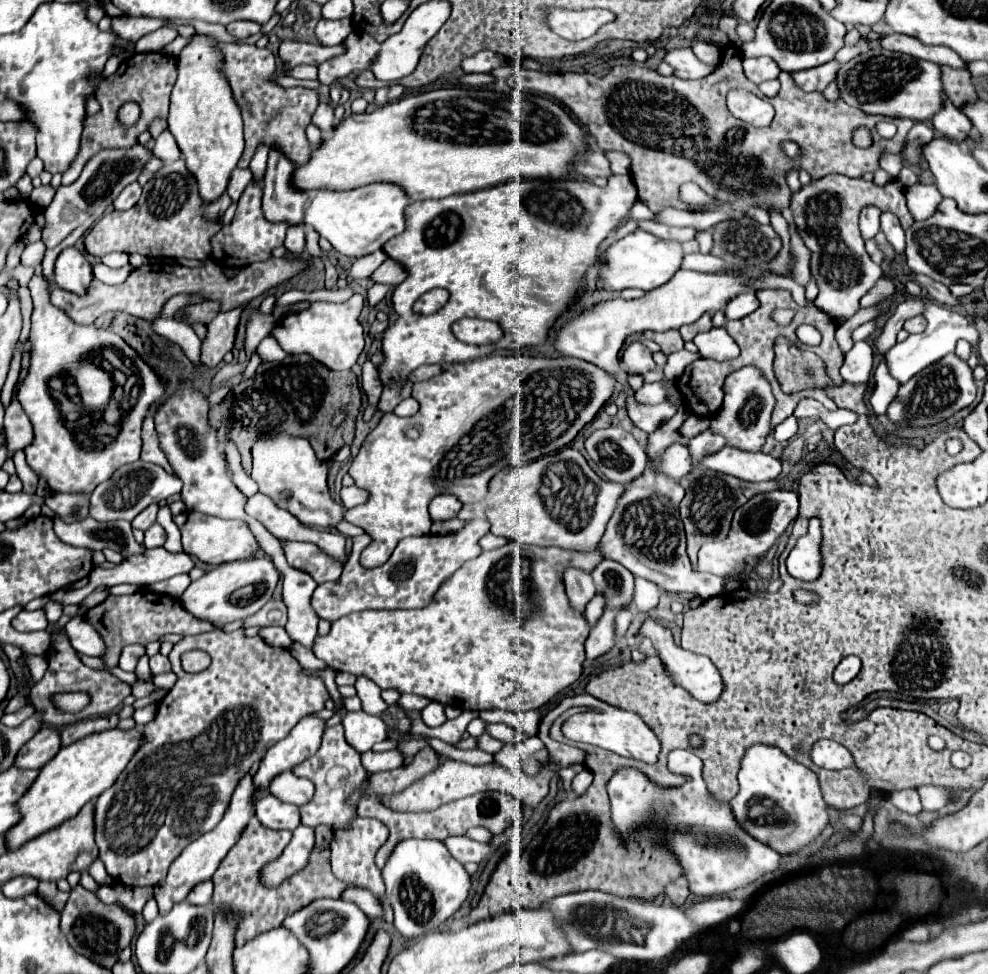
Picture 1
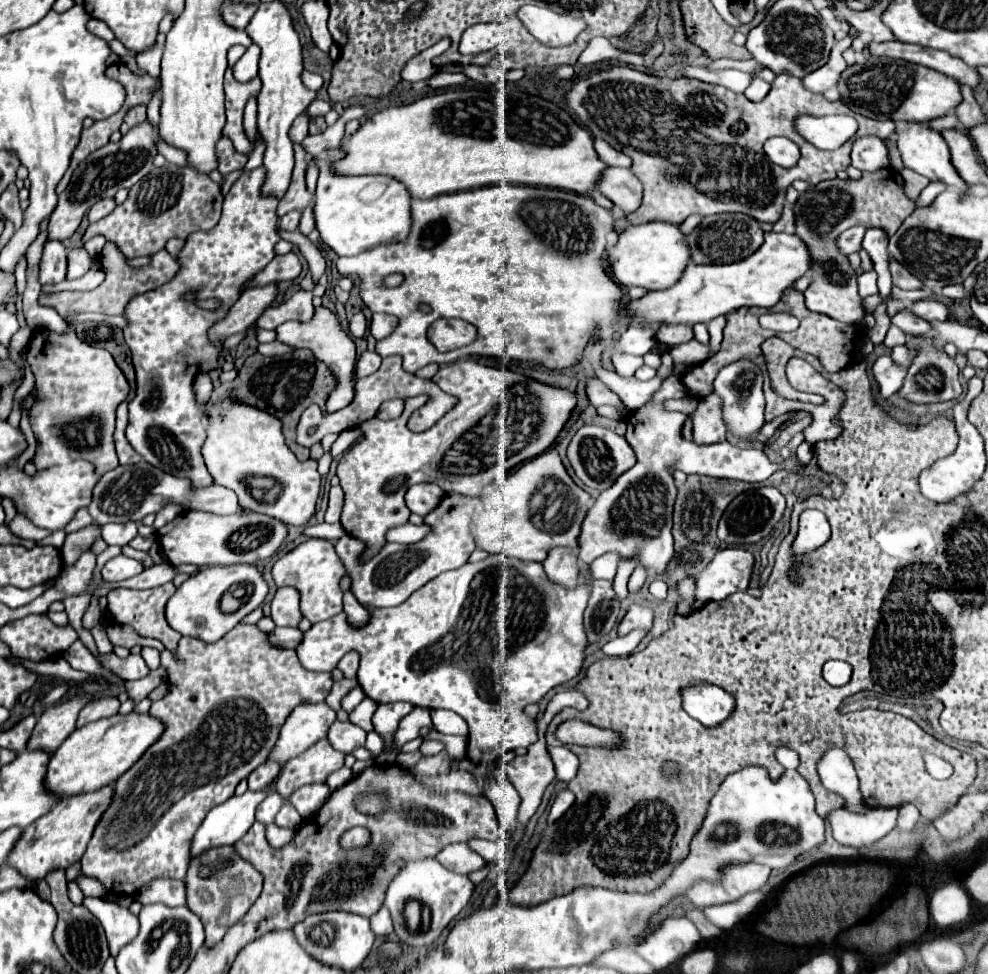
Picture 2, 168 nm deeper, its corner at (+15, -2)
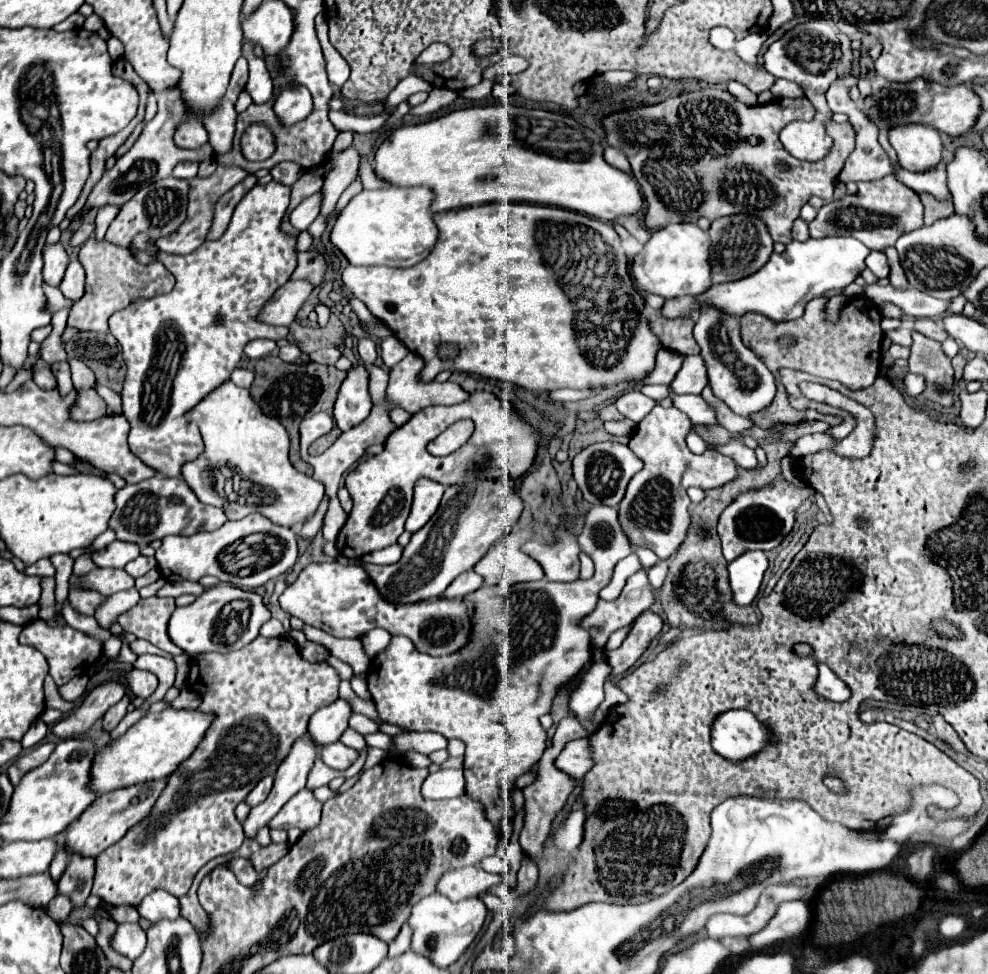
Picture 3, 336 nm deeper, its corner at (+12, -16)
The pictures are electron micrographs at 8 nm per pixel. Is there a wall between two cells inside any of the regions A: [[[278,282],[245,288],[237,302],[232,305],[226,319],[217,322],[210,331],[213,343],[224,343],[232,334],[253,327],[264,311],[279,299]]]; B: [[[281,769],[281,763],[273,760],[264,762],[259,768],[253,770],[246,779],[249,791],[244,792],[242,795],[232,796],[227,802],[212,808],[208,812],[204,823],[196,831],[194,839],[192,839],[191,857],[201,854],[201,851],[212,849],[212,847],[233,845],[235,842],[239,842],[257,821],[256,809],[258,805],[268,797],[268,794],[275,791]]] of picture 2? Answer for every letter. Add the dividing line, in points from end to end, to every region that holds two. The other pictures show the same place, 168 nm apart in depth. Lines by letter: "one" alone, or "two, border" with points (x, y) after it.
A: one
B: two, border (277, 777), (263, 788), (249, 791)

